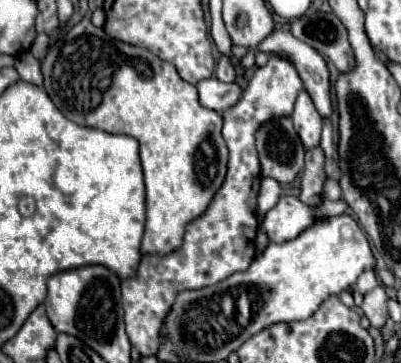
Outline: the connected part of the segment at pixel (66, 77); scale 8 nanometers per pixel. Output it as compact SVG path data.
M89 16L67 30L63 38L49 48L41 70L45 78L45 92L65 118L79 126L83 118L83 124L89 128L133 136L139 142L146 190L145 234L141 240L141 254L165 256L181 248L187 224L207 212L209 204L225 182L227 146L221 138L221 114L201 108L197 88L181 80L173 64L159 60L147 48L113 40L103 28L93 26Z

